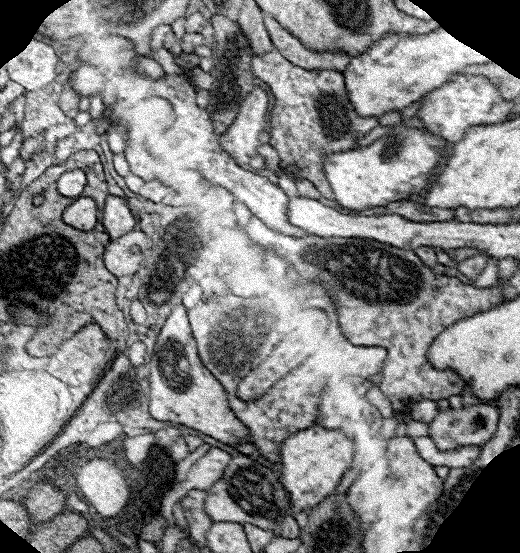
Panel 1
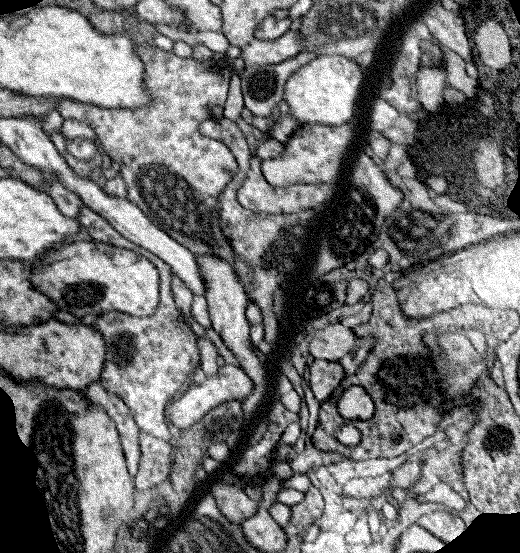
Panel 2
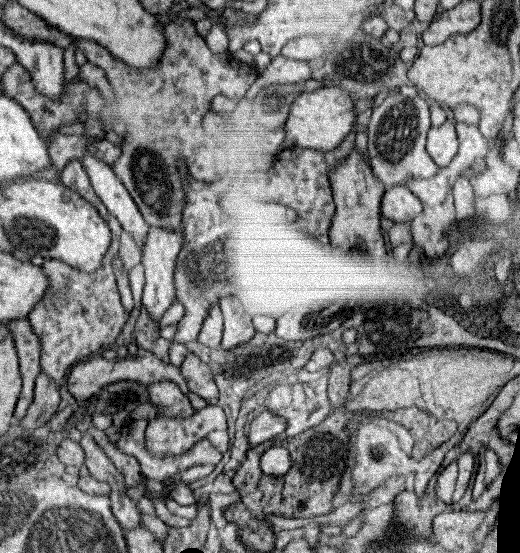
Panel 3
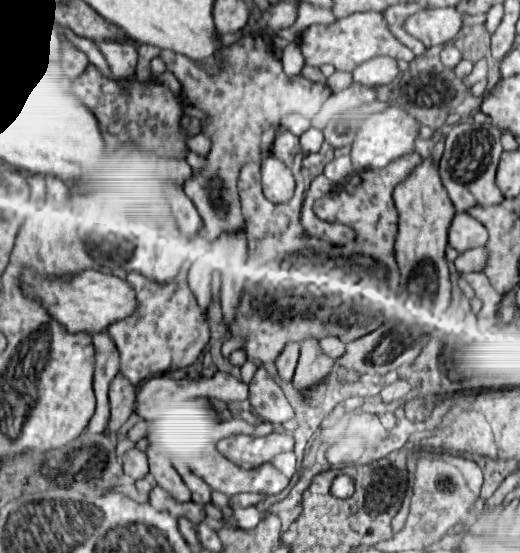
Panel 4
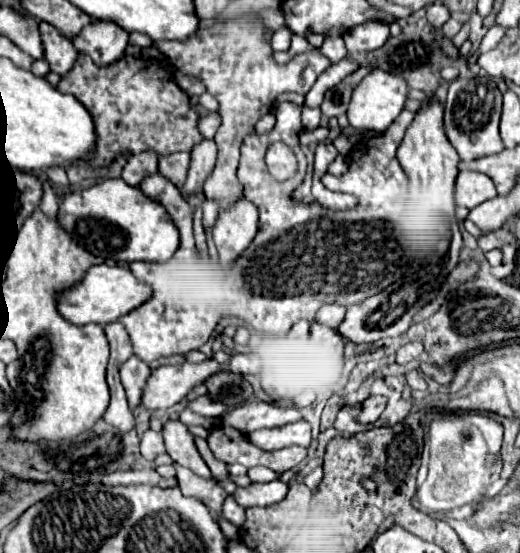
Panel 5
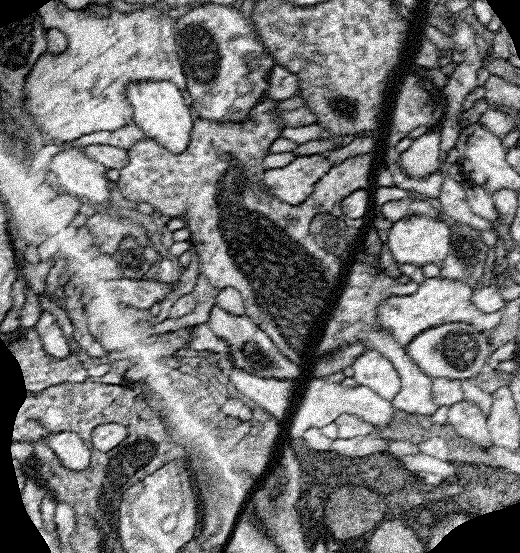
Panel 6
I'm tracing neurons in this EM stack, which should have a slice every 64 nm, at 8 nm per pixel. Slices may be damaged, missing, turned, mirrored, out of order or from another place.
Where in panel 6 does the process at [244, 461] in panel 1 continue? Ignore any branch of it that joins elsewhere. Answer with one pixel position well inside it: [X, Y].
[457, 350]

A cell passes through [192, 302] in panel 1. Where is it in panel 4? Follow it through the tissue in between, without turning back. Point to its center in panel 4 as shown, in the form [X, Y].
[333, 348]

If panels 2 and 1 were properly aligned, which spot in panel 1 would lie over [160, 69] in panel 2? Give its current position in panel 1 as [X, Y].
[448, 377]

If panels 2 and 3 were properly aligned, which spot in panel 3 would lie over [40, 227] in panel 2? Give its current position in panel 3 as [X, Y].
[22, 157]

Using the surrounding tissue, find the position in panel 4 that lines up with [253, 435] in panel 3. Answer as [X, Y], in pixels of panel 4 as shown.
[322, 459]

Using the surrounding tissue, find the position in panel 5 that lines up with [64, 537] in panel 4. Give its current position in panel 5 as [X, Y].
[93, 531]

